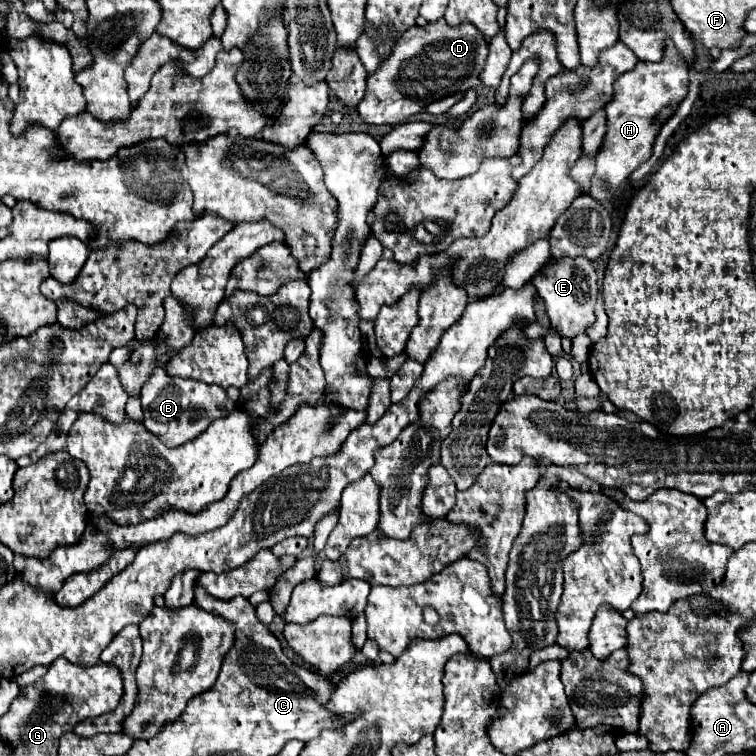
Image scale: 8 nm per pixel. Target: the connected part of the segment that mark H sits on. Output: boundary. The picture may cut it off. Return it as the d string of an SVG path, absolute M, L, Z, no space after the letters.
M666 42L664 56L660 62L638 62L634 70L622 74L616 80L612 102L608 110L608 132L604 136L604 146L596 156L596 174L592 176L590 196L594 200L608 200L612 192L642 164L650 158L656 136L662 124L658 124L658 114L664 108L678 108L678 104L688 94L688 70L684 56L676 50L674 42Z

